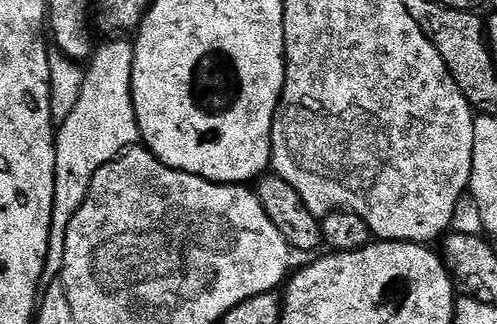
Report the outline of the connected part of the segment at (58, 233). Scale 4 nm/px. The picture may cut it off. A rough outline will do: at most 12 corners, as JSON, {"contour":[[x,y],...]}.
{"contour":[[114,36],[85,67],[57,127],[42,286],[100,168],[140,142],[134,44]]}

